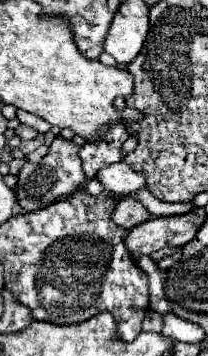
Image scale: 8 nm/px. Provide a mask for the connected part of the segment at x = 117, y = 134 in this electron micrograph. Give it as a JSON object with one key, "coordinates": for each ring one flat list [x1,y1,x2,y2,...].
{"coordinates":[[114,125,114,129,106,135,106,141,96,143,94,147,82,147,80,149,80,159,84,163,84,171,86,171,86,179,94,177,98,169,110,165,110,163,118,163,124,159,122,153,122,145,128,139,128,131,122,125]]}

